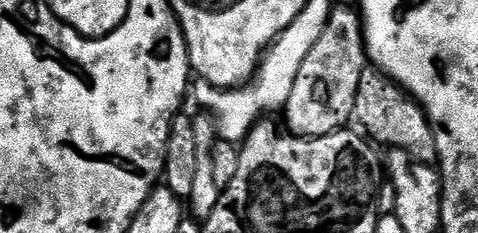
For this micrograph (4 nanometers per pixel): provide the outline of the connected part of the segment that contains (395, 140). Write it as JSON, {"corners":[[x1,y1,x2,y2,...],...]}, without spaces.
{"corners":[[366,66,363,70,363,74,359,78,359,90,355,90,355,110,353,115,356,123,361,123,359,125,360,131,374,145,382,146,381,144,385,144,386,149,398,148,406,152,411,158,415,158,424,164,436,165,438,163,435,134,433,133,433,127,429,125,429,119,425,117,425,111,401,85,392,80,391,77,386,76,380,68]]}

